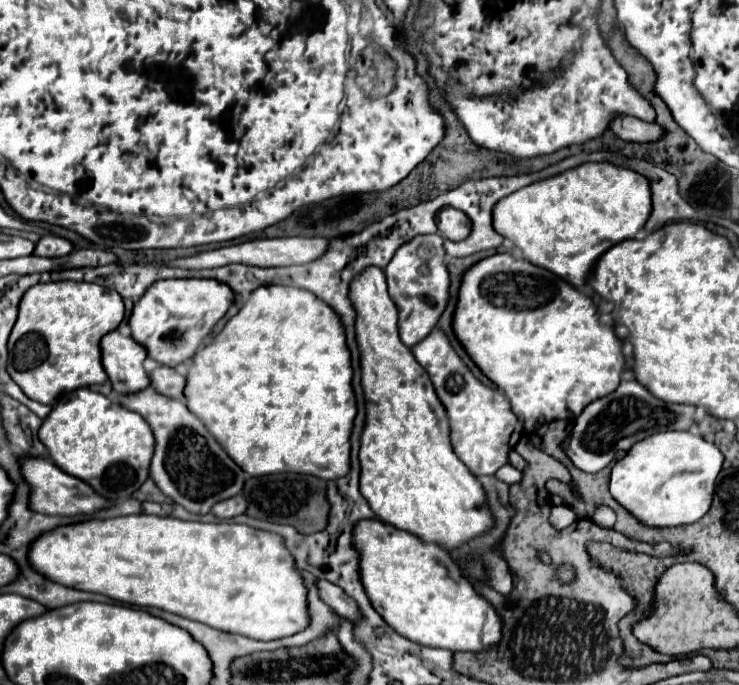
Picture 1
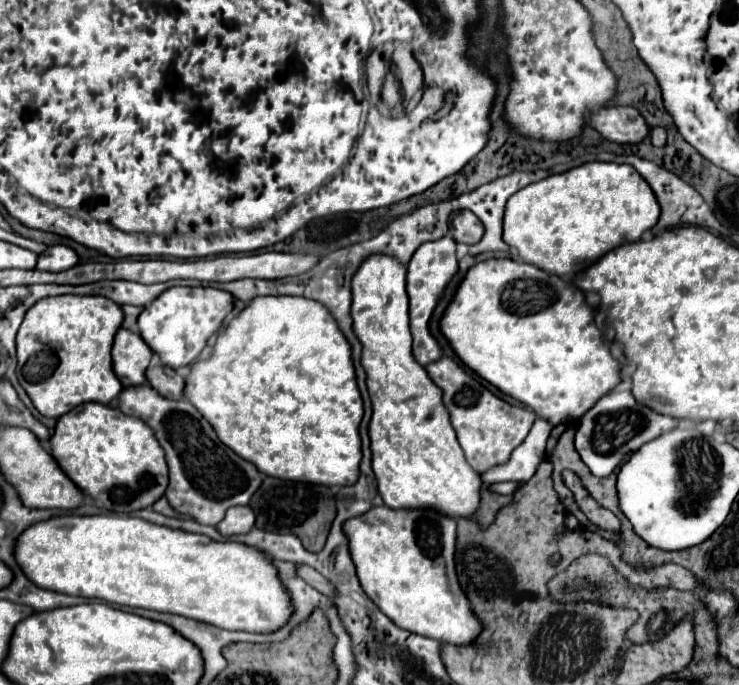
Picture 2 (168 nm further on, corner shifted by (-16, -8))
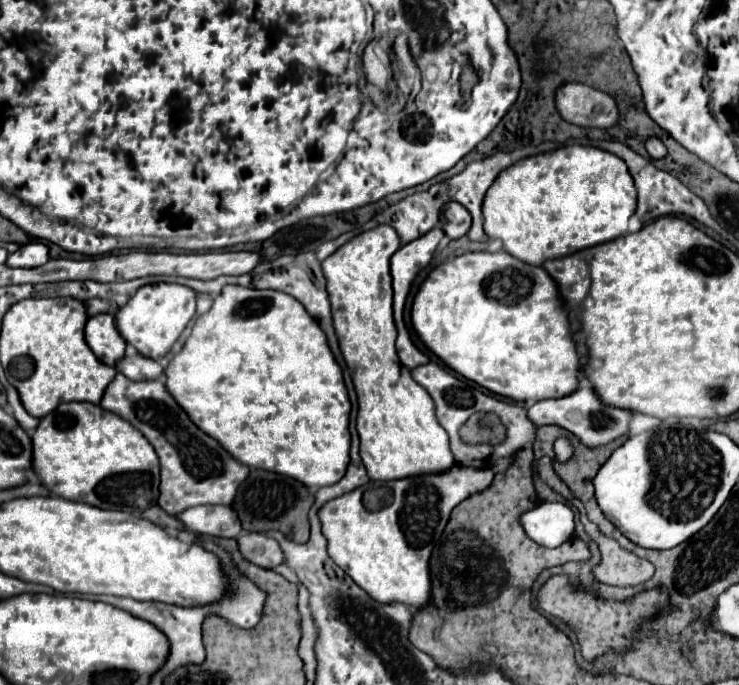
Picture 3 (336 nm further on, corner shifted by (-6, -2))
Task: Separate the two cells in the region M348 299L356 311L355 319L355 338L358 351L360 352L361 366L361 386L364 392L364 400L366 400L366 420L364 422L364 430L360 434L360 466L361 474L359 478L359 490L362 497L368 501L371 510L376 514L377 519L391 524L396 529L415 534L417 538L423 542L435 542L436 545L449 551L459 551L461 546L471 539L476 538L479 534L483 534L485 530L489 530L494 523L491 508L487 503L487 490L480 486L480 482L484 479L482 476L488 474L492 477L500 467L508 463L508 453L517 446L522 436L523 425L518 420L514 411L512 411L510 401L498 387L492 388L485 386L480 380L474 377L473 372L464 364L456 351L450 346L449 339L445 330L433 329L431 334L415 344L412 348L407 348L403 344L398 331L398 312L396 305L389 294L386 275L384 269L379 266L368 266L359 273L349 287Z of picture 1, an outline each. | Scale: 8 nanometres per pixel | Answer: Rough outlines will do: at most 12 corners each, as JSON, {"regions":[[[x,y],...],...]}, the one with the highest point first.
{"regions":[[[384,269],[349,287],[377,519],[459,551],[494,523]],[[445,330],[411,348],[474,477],[508,463],[523,425]]]}

